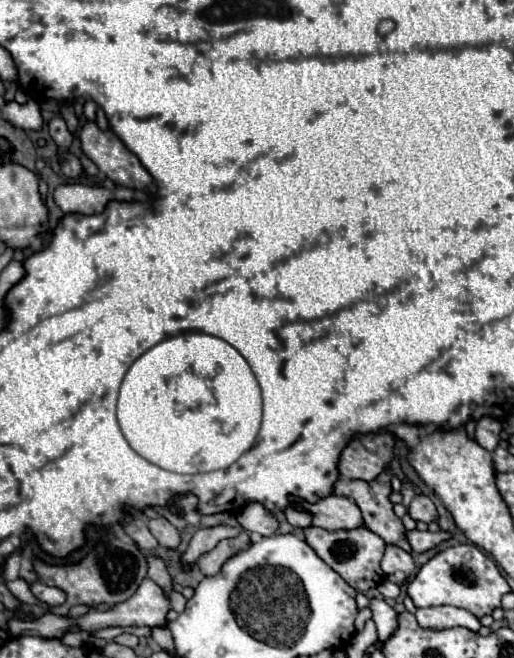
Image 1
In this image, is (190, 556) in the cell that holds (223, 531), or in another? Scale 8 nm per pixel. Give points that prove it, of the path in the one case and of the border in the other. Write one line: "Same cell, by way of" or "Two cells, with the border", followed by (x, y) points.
Same cell, by way of (205, 540)

